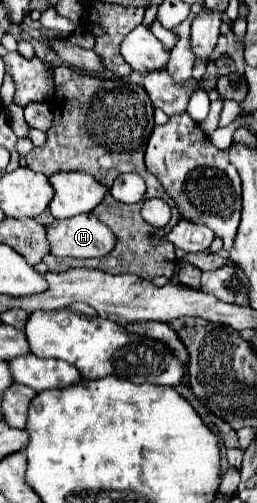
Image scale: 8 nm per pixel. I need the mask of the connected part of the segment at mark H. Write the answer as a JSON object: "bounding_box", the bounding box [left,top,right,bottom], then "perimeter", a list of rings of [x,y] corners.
{"bounding_box":[47,214,115,258],"perimeter":[[[79,214],[47,224],[47,242],[49,252],[59,258],[99,258],[113,250],[115,236],[93,214]]]}

